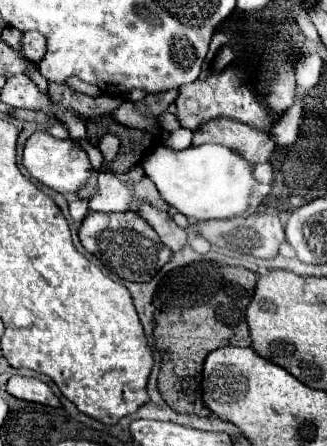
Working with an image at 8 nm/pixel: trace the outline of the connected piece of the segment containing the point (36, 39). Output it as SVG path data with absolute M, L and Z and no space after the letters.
M23 32L21 52L25 58L39 64L41 58L45 56L45 36L39 32Z

